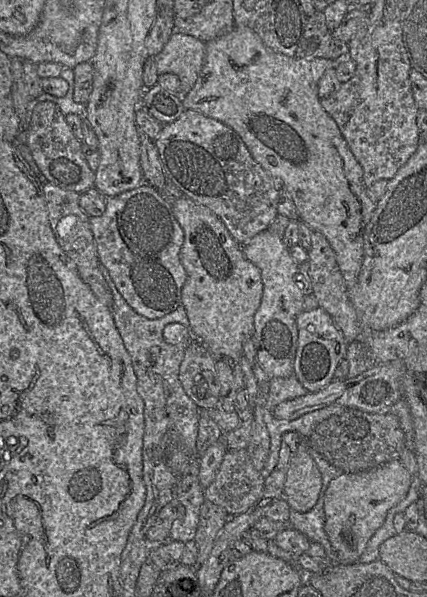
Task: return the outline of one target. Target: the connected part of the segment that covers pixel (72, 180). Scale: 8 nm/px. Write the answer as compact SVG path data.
M51 101L37 103L26 131L26 144L46 182L62 189L82 193L94 186L95 172L90 169L82 152L82 144L73 134L65 115Z

